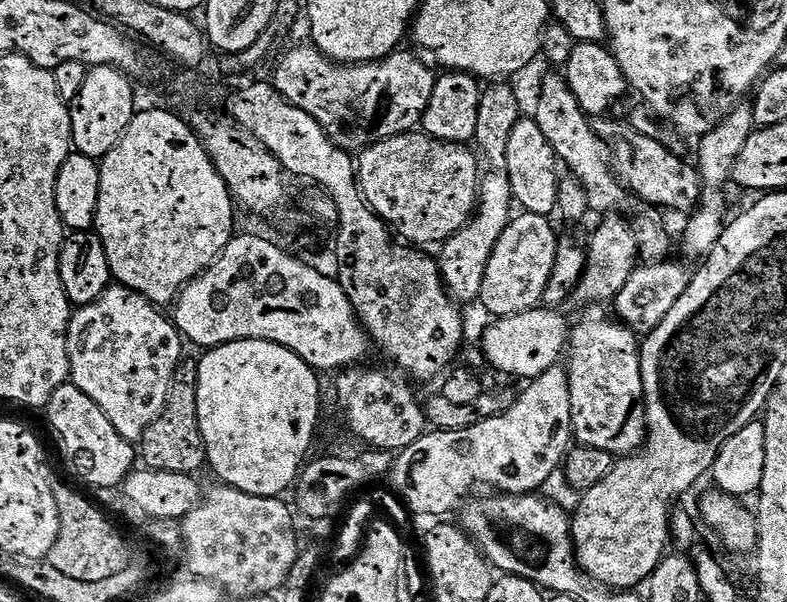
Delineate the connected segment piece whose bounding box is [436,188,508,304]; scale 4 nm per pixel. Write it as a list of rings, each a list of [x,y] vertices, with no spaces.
[[[488,188],[481,191],[477,212],[450,239],[445,240],[439,249],[437,257],[438,269],[444,288],[455,303],[472,302],[480,296],[485,268],[489,262],[489,255],[497,238],[504,233],[507,215],[500,214],[499,202],[495,192]]]

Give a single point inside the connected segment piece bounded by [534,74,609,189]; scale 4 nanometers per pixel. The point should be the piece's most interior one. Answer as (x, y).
(558, 114)

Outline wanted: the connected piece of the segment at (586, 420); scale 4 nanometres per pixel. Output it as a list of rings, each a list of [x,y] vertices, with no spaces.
[[[607,307],[583,310],[566,340],[573,437],[583,447],[608,452],[614,458],[635,453],[646,439],[644,383],[637,333],[619,319],[608,317]]]

